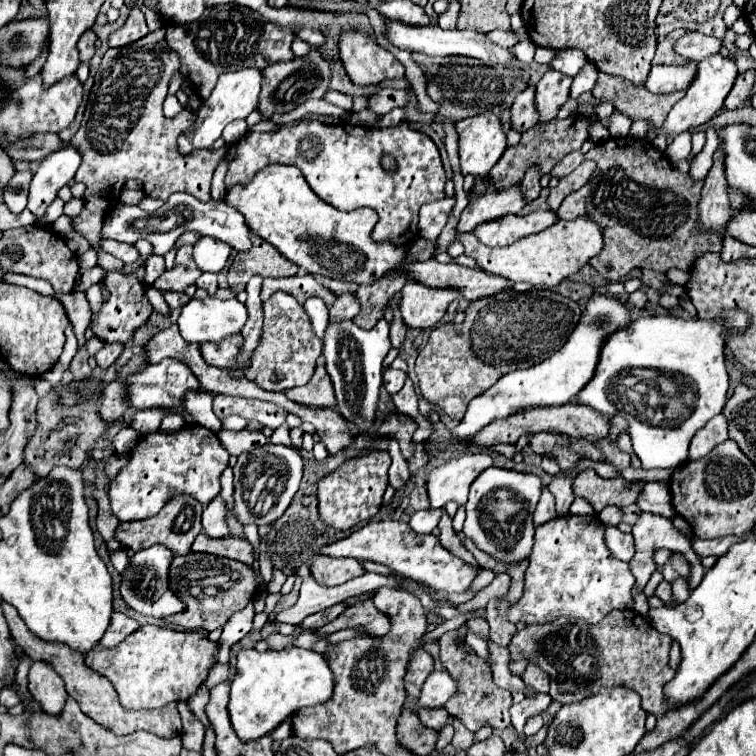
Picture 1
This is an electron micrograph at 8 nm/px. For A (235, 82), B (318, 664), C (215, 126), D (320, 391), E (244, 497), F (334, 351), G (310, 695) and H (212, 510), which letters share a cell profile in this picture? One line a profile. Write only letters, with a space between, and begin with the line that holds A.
A C
B G
D
E
F
H

